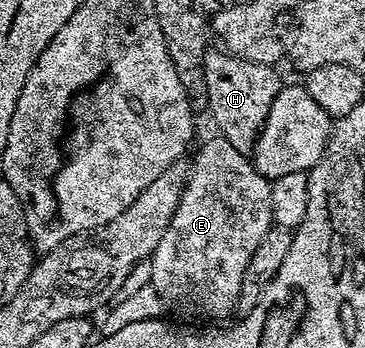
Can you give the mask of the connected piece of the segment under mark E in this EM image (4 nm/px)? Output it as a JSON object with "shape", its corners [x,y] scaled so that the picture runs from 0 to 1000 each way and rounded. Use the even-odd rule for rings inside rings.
{"shape":[[[573,402],[532,443],[529,474],[515,474],[504,537],[496,540],[496,566],[479,592],[474,621],[403,750],[405,825],[430,853],[438,882],[452,882],[466,897],[466,911],[493,914],[507,925],[584,925],[592,922],[584,920],[592,908],[633,894],[638,874],[644,885],[660,842],[660,810],[677,753],[688,747],[688,730],[699,730],[710,684],[721,684],[721,672],[742,649],[737,534],[740,520],[693,486],[674,445],[644,431],[619,402]]]}

